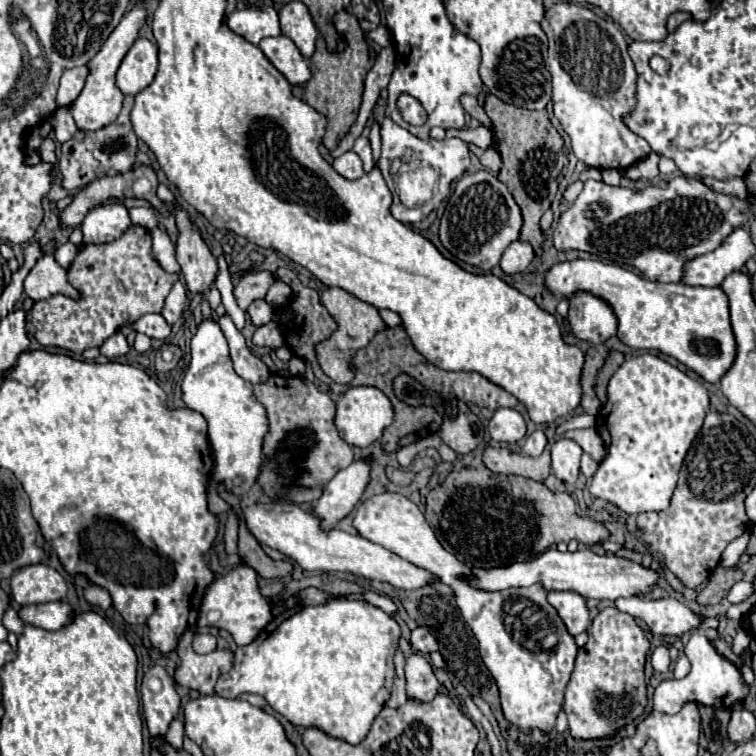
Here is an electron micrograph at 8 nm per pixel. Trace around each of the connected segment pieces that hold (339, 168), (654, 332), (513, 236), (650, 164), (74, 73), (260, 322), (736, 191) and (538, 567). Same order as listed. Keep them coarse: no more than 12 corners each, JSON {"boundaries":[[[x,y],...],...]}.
{"boundaries":[[[354,152],[342,154],[332,166],[338,174],[356,180],[364,174]],[[572,260],[546,288],[604,298],[618,338],[710,384],[736,360],[720,286]],[[482,170],[456,182],[440,220],[454,258],[488,272],[522,214]],[[648,154],[630,168],[622,176],[630,180],[656,178],[658,154]],[[86,66],[60,76],[58,106],[70,106],[88,76]],[[256,300],[246,310],[256,326],[272,320],[272,306]],[[705,177],[702,182],[720,194],[744,198],[746,184],[742,178],[716,180]],[[546,550],[528,562],[474,570],[474,586],[542,582],[584,598],[640,596],[658,574],[614,554]]]}

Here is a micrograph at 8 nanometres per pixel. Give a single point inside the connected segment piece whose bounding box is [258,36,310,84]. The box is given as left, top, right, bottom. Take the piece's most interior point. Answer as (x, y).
(281, 51)

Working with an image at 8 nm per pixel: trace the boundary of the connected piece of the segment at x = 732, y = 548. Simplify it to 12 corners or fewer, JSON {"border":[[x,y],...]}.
{"border":[[750,532],[730,542],[722,554],[720,566],[736,566],[746,550]]}

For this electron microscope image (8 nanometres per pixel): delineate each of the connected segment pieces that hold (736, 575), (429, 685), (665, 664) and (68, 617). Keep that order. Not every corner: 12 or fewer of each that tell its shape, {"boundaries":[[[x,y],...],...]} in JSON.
{"boundaries":[[[716,568],[698,604],[718,604],[744,574],[738,568]],[[422,654],[406,660],[408,698],[430,702],[440,690]],[[654,648],[650,662],[654,671],[670,669],[669,649]],[[66,602],[22,606],[24,622],[60,630],[74,618]]]}

